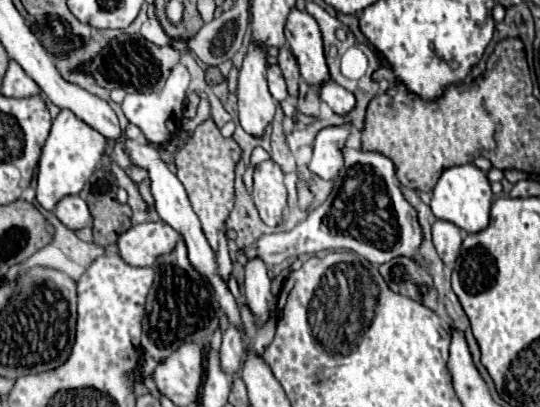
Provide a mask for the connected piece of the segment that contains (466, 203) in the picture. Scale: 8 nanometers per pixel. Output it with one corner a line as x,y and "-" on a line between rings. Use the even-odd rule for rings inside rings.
472,163
446,169
432,191
432,201
430,201
430,209
438,219
450,221
466,233
478,233
484,231
484,227
488,227
490,205
492,205
492,191
486,173
474,167

